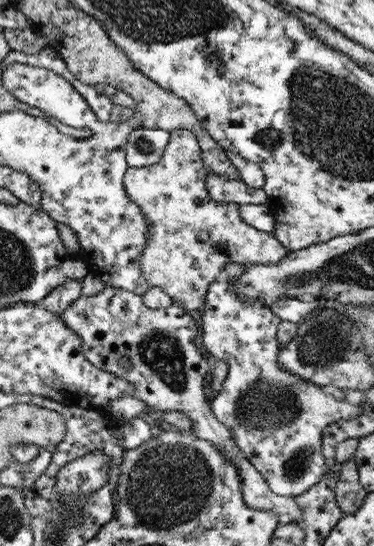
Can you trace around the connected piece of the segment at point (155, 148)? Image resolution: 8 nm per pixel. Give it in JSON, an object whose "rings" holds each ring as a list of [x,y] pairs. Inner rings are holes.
{"rings":[[[143,126],[132,130],[126,140],[124,160],[129,168],[141,168],[161,161],[171,132]]]}

